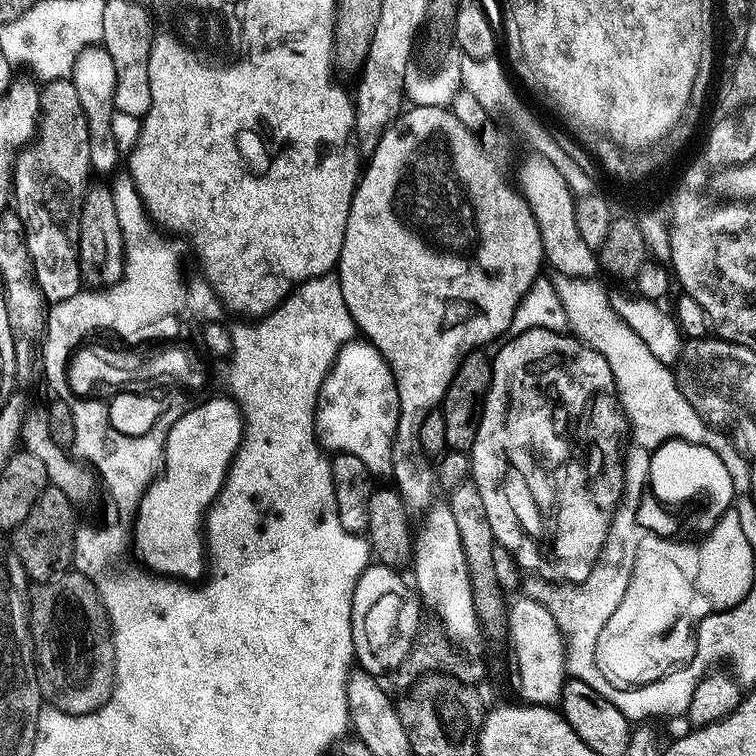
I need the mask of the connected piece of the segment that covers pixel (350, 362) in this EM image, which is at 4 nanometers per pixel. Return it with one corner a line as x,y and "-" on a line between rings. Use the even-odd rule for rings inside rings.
353,338
340,347
320,387
316,410
316,438
321,448
332,454
345,452
362,458
368,471
391,473
392,443
398,426
398,390
390,366
373,344

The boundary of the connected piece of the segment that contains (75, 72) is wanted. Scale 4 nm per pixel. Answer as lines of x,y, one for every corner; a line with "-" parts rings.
91,45
83,48
79,52
78,58
75,59
70,79
78,93
83,113
86,114
92,168
111,173
117,169
116,164
120,159
112,133
112,116
115,112
114,89
117,86
114,60
103,45

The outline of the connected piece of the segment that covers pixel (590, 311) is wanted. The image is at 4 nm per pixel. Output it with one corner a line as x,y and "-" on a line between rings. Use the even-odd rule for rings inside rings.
557,275
554,283
558,290
558,298
562,298
562,307
566,310
566,318
571,335
583,340
591,348
596,348
610,362
612,377
616,383
616,398
627,427
632,432
632,440
640,448
653,450
665,440
680,439
690,443
704,444
722,458
733,479
737,493
749,491
750,460
745,453
739,452
728,435
711,428
704,419
686,402
680,387
676,385
673,369
659,361
650,352
649,346
631,329
616,312
616,305
608,292
596,278
587,276

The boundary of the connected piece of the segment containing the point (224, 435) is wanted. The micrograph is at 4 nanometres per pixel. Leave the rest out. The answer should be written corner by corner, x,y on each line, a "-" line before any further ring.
224,396
204,400
197,408
182,413
168,424
162,471
138,505
144,516
136,516
140,521
140,545
144,547
144,555
157,568
184,573
199,571
200,547
196,532
202,523
200,508
211,508
216,501
244,433
240,407
235,400

